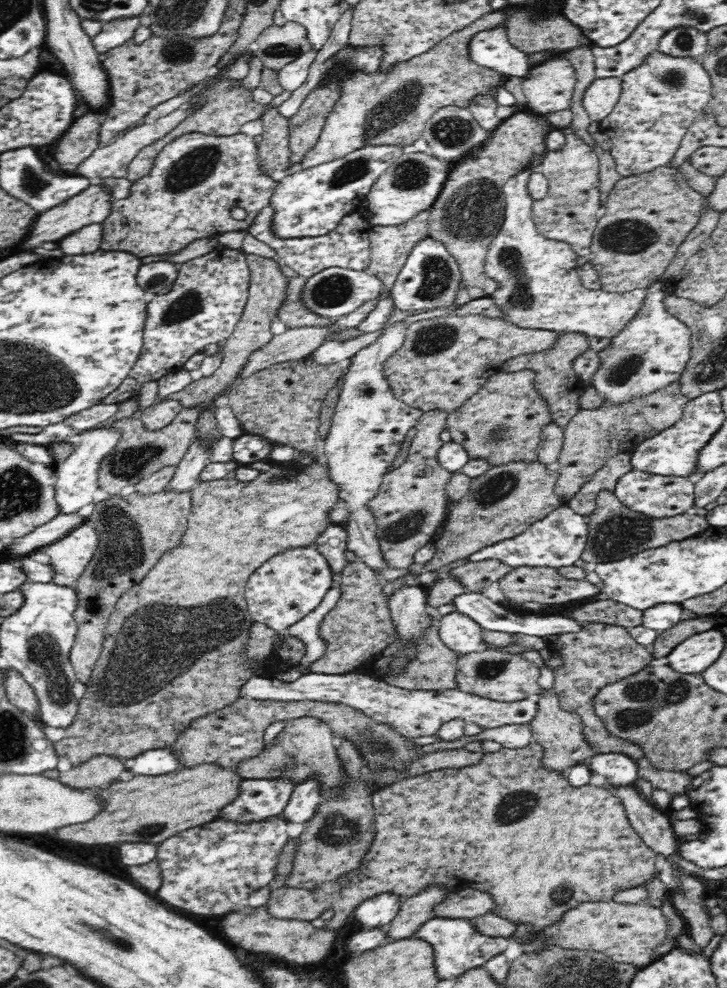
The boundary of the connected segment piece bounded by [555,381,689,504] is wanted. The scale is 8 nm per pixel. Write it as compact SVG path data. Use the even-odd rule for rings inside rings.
M678 381L648 396L640 396L627 403L606 403L599 409L579 409L563 429L563 444L556 466L558 480L555 493L562 504L574 498L574 494L602 469L608 460L619 453L636 451L636 446L656 434L674 426L682 418L689 399L681 392Z

